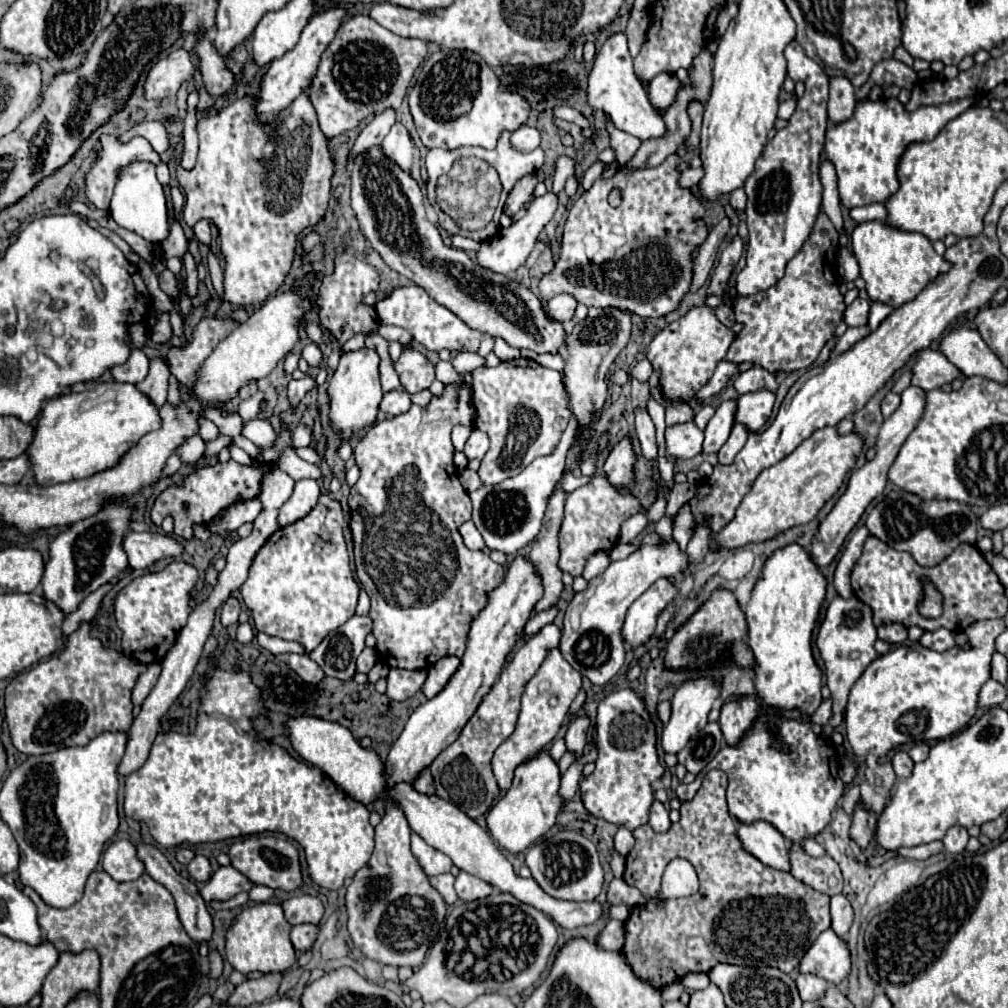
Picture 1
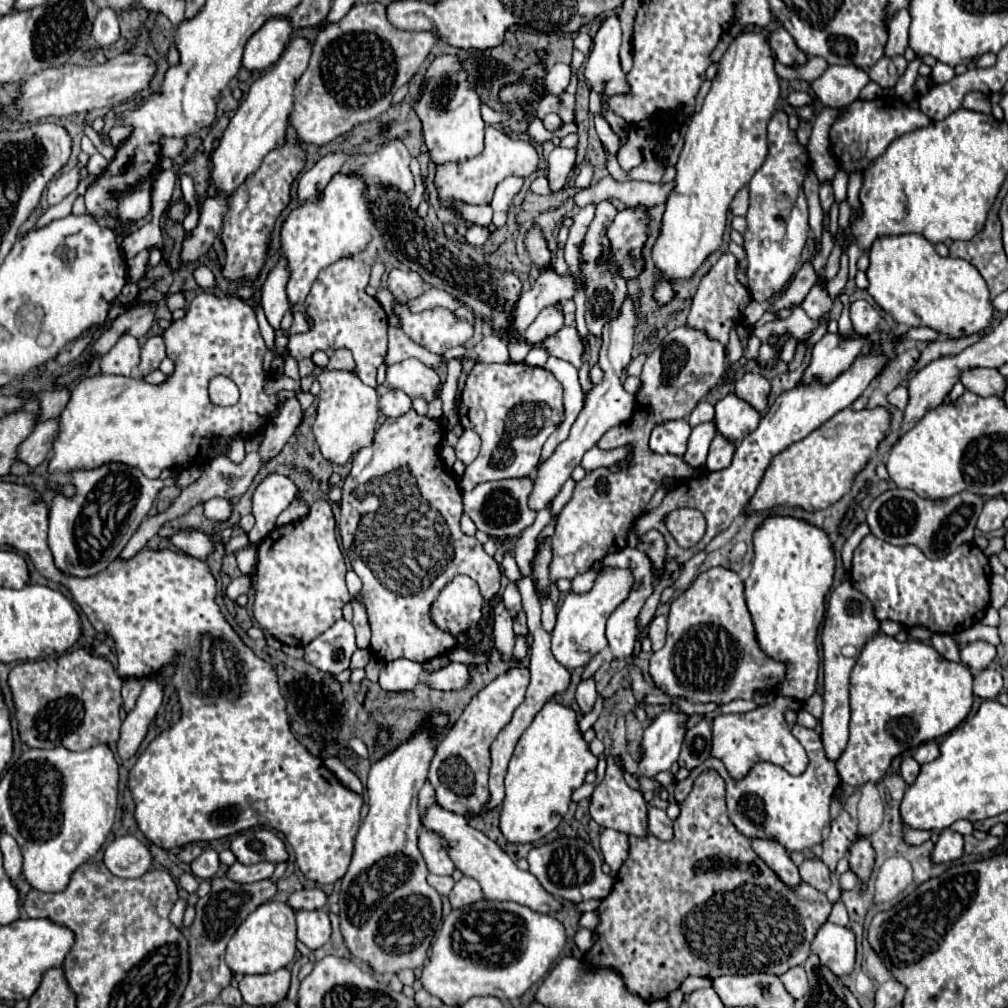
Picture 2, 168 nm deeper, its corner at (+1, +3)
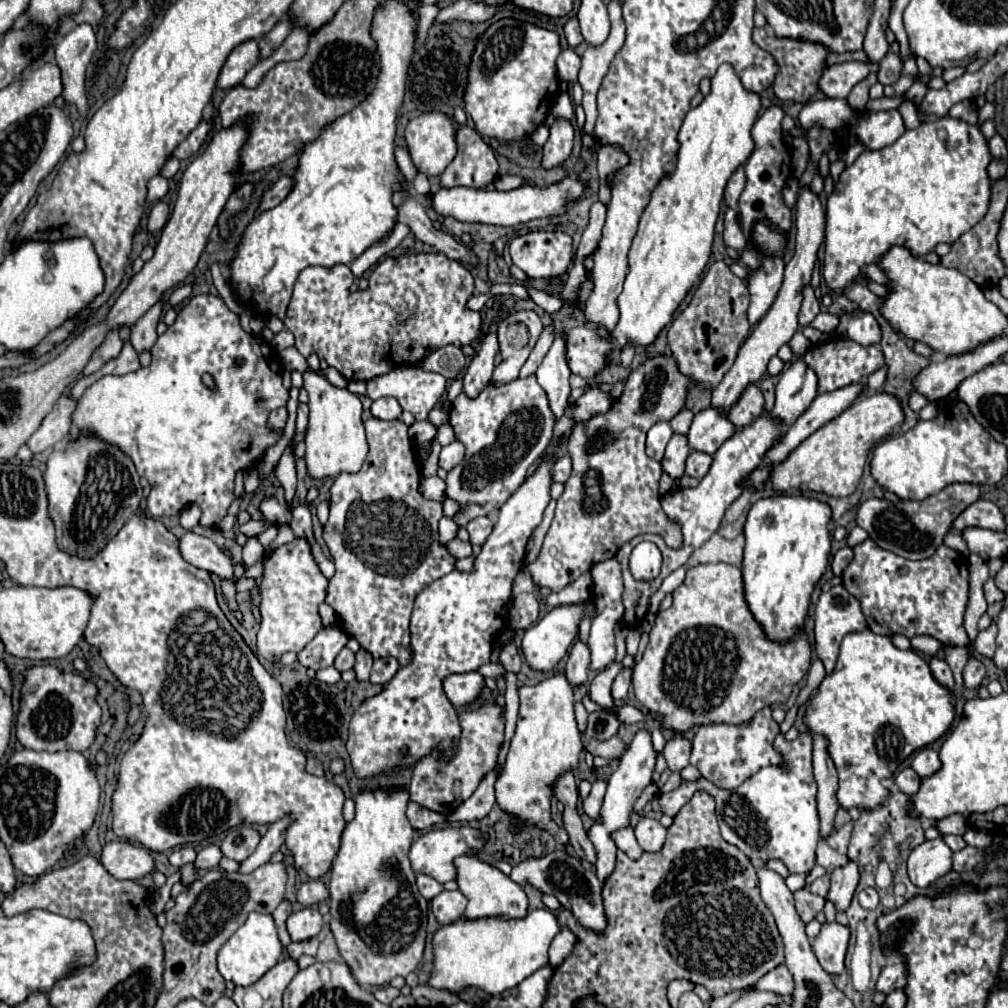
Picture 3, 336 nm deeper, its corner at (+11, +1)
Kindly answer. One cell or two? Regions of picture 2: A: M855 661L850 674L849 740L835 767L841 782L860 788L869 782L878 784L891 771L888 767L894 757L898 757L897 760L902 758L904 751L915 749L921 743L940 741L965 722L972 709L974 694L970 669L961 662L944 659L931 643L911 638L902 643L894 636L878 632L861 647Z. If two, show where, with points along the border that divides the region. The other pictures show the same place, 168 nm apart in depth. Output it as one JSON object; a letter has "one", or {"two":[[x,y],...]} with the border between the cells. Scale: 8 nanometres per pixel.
{"A":"one"}

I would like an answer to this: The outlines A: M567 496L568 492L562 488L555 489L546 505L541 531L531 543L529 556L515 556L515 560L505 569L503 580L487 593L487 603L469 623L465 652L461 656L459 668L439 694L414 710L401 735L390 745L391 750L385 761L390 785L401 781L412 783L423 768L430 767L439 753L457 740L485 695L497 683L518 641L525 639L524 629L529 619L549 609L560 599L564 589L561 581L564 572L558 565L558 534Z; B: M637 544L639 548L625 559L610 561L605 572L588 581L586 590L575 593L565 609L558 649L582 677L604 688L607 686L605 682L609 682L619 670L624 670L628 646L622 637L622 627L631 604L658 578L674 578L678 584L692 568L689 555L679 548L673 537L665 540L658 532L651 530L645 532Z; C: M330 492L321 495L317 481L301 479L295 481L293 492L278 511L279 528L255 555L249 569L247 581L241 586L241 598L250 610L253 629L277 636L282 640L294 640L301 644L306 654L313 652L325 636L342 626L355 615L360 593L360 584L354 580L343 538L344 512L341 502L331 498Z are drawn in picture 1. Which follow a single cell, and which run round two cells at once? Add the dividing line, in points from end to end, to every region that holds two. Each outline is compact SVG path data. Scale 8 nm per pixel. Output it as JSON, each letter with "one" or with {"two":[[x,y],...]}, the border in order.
{"A":{"two":[[528,557],[540,576],[543,589],[541,597],[532,608],[532,614]]},"B":"one","C":{"two":[[321,495],[305,515],[283,527],[279,527]]}}

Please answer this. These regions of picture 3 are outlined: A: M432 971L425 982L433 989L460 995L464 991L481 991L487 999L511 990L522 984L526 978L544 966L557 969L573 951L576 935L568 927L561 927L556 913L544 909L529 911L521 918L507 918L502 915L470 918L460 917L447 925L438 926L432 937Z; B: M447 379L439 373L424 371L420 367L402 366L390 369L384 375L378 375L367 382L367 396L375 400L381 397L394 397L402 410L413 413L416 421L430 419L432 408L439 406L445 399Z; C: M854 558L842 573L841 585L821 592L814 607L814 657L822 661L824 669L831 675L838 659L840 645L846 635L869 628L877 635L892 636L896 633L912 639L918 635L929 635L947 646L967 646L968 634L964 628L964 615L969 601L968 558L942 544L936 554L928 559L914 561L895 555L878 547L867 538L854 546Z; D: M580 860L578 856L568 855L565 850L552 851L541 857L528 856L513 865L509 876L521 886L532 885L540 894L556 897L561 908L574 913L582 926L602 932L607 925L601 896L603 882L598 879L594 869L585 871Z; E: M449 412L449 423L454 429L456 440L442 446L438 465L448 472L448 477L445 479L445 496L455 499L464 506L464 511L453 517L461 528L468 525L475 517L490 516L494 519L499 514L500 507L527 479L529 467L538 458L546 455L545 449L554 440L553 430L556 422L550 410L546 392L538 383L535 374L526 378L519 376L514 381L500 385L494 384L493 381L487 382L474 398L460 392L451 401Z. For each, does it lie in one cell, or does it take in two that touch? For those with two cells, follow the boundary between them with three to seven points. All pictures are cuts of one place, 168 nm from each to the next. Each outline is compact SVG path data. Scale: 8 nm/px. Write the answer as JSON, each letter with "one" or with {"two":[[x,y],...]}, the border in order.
{"A":{"two":[[561,927],[554,935],[548,947],[549,965]]},"B":"one","C":{"two":[[841,585],[859,603],[867,627]]},"D":"one","E":{"two":[[456,440],[463,445],[464,455],[448,472]]}}

